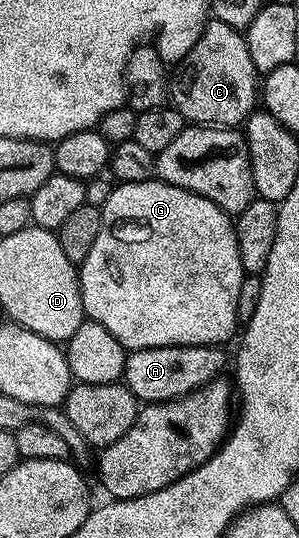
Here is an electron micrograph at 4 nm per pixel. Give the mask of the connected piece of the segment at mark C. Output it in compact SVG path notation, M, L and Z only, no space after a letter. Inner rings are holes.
M211 18L200 33L196 45L177 64L168 83L172 106L190 125L237 128L245 124L260 99L260 73L252 65L246 36L239 28Z

